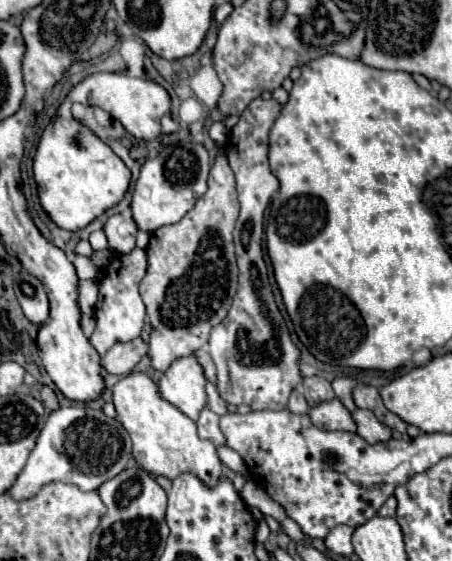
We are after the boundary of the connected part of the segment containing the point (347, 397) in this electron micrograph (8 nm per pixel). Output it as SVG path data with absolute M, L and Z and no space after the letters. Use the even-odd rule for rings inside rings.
M334 378L332 388L334 388L336 396L342 400L342 404L352 410L352 408L354 408L354 402L352 402L352 394L350 394L350 392L352 392L352 388L354 388L354 382L348 380L348 378Z

